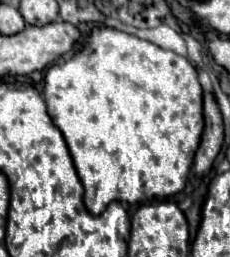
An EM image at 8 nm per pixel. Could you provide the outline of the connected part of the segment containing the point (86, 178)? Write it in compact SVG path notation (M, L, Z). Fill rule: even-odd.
M93 27L89 39L83 43L83 47L75 55L67 57L67 59L63 59L63 61L59 61L47 69L43 95L45 95L45 103L47 103L47 113L53 121L53 125L63 133L65 143L69 147L69 153L73 157L77 175L85 187L85 197L83 197L85 207L93 215L99 215L111 201L149 203L149 201L165 199L165 197L171 197L171 195L183 191L183 187L187 183L189 169L193 165L195 151L197 151L199 141L201 141L201 133L203 133L203 87L199 83L197 69L189 59L185 59L173 51L161 49L161 47L153 45L151 41L143 41L131 33L125 33L125 31L119 31L113 27Z

